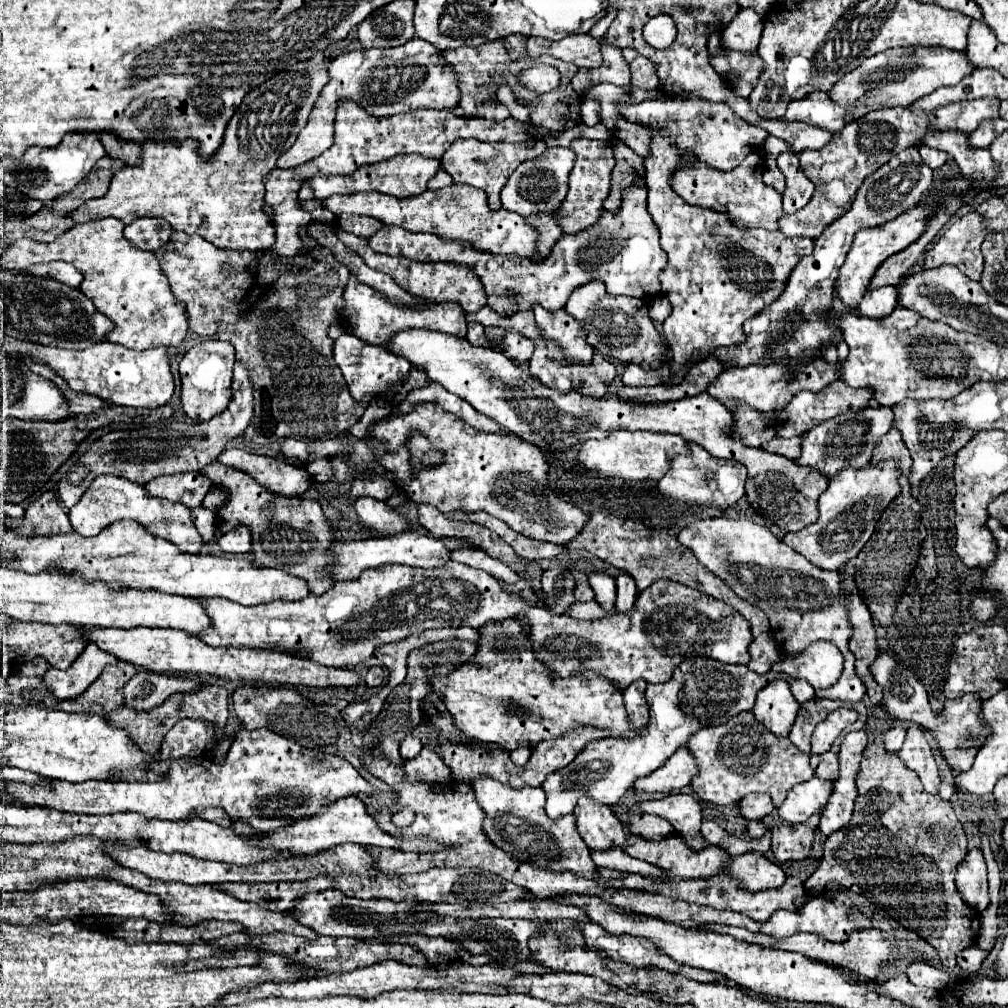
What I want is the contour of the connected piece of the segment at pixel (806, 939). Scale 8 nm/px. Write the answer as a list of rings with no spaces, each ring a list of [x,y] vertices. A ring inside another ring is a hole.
[[[706,925],[706,931],[714,931],[714,933],[724,933],[724,935],[732,935],[734,939],[744,939],[750,943],[758,943],[762,947],[774,947],[774,949],[784,949],[784,951],[798,951],[806,957],[824,961],[824,963],[832,963],[836,967],[846,967],[850,971],[856,971],[868,979],[874,979],[882,967],[882,963],[886,963],[890,959],[890,941],[882,939],[882,931],[878,929],[866,929],[866,931],[856,931],[854,935],[850,935],[850,939],[846,943],[830,943],[818,935],[812,933],[798,933],[786,939],[776,939],[770,935],[762,935],[762,933],[750,933],[748,929],[740,929],[740,927],[726,927],[726,925]]]

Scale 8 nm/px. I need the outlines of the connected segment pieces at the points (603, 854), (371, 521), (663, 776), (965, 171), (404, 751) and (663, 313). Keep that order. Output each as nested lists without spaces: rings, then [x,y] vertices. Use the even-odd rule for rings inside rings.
[[[612,847],[606,851],[592,851],[592,861],[600,867],[610,867],[616,871],[626,871],[626,873],[656,873],[660,877],[666,877],[666,871],[660,867],[654,867],[650,863],[638,861],[630,855],[626,855],[620,847]]]
[[[358,497],[354,503],[354,509],[362,523],[370,527],[376,535],[396,535],[406,531],[408,519],[402,517],[398,511],[390,509],[386,503],[370,499],[370,497]]]
[[[680,747],[660,769],[636,779],[632,787],[636,793],[670,793],[686,787],[696,771],[698,765],[694,763],[694,757],[690,751],[684,751],[684,747]]]
[[[926,131],[922,145],[948,151],[958,163],[962,175],[974,179],[976,183],[988,181],[996,175],[996,163],[990,159],[988,149],[974,149],[968,141],[968,135],[962,131]]]
[[[406,735],[406,739],[400,743],[402,759],[414,759],[420,751],[422,751],[422,741],[414,735]]]
[[[658,295],[658,297],[650,303],[648,311],[650,311],[652,321],[656,321],[656,323],[664,323],[666,317],[672,313],[672,307],[670,307],[670,301],[668,301],[664,295]]]

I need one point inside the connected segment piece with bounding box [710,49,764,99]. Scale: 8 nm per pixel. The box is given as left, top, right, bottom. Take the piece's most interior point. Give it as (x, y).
(744, 70)

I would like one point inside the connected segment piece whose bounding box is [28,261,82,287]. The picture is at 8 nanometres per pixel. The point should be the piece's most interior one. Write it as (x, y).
(64, 272)

